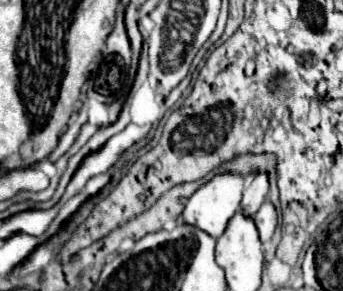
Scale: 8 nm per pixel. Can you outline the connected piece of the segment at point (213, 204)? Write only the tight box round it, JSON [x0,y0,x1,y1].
[182,175,244,239]

